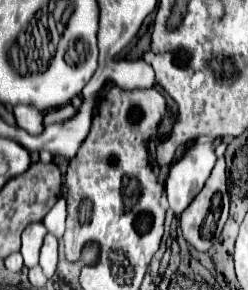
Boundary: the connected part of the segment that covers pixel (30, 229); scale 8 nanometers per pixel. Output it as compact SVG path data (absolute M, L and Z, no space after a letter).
M32 223L22 233L22 257L26 267L38 265L38 253L46 235L46 227L42 223Z

